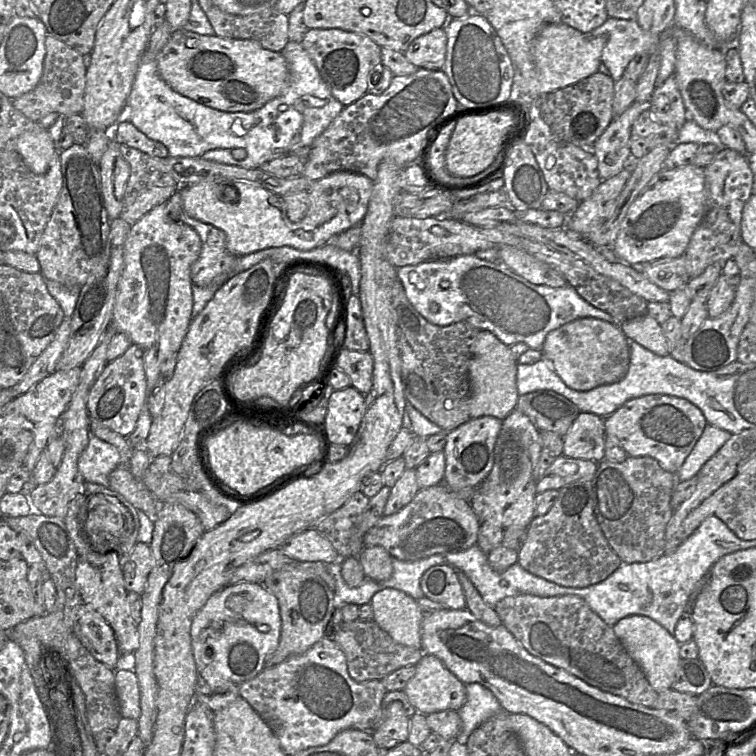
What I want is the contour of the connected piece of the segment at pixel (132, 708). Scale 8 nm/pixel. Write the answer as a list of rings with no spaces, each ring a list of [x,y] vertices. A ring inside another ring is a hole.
[[[115,669],[115,691],[121,717],[138,720],[141,715],[141,697],[134,670]]]

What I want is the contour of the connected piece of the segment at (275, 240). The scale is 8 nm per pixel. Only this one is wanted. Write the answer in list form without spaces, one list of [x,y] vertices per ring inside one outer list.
[[[337,171],[313,182],[308,191],[307,214],[298,223],[288,219],[283,199],[279,207],[271,206],[268,199],[275,194],[252,182],[232,180],[218,188],[205,188],[205,183],[200,182],[180,188],[184,212],[223,231],[228,251],[241,257],[268,248],[288,246],[310,251],[325,245],[332,236],[361,223],[367,211],[373,181],[359,173]]]

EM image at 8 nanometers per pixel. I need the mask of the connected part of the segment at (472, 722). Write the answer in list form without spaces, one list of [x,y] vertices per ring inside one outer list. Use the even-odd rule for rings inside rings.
[[[479,683],[466,685],[467,699],[458,710],[462,721],[460,736],[454,741],[466,742],[469,735],[488,719],[504,711],[495,695]]]

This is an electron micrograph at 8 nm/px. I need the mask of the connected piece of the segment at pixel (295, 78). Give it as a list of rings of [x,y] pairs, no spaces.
[[[289,41],[280,53],[285,58],[289,69],[289,82],[285,91],[258,110],[224,112],[204,106],[175,92],[161,78],[152,52],[146,50],[138,67],[127,102],[131,111],[130,122],[149,139],[162,143],[168,149],[170,157],[198,158],[214,149],[232,150],[240,148],[246,151],[246,157],[237,160],[237,166],[250,170],[258,169],[265,162],[294,153],[301,147],[310,147],[314,140],[339,115],[344,106],[333,97],[301,43]]]

